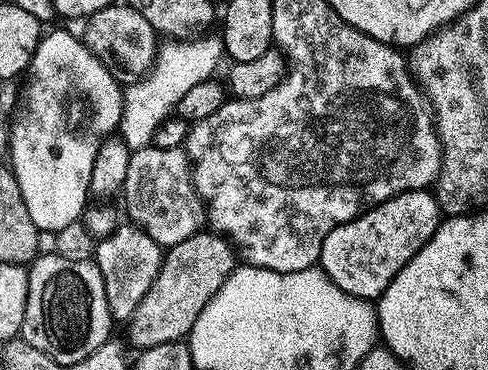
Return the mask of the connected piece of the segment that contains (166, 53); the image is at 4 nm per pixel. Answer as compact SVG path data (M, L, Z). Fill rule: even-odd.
M216 37L190 40L165 40L158 45L153 67L137 82L128 83L121 95L120 138L129 145L130 151L142 150L153 145L155 128L164 118L176 111L179 100L190 88L203 80L214 77L217 57L222 57L223 46Z

